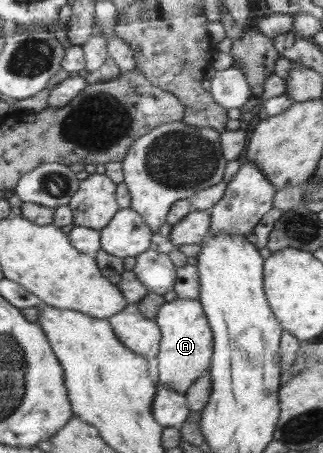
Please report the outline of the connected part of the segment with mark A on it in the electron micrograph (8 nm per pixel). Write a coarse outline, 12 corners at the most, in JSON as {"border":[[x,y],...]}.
{"border":[[198,299],[164,303],[159,383],[184,394],[209,373],[214,332]]}

